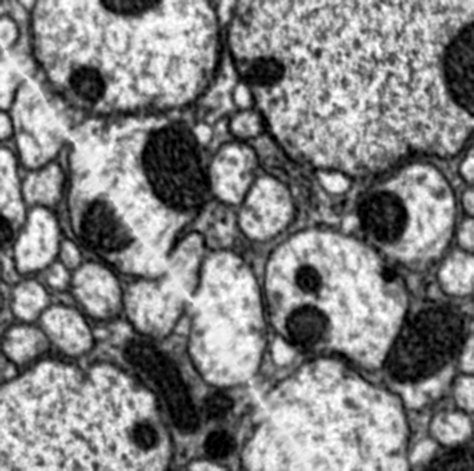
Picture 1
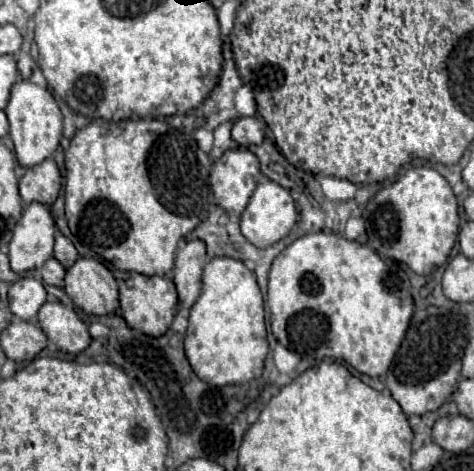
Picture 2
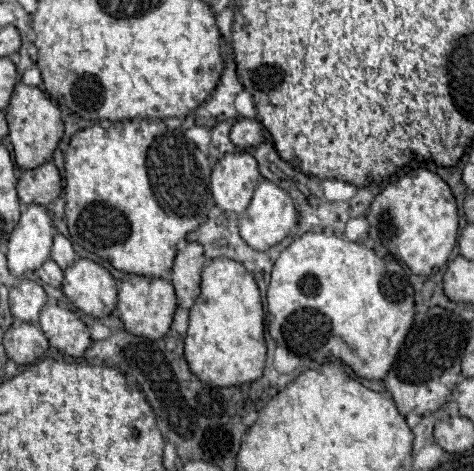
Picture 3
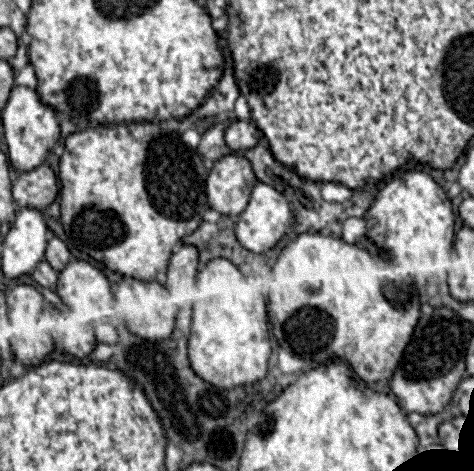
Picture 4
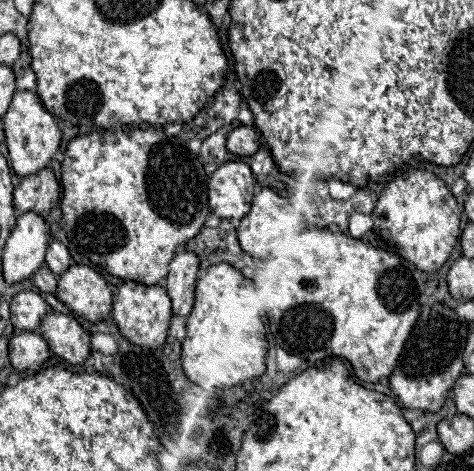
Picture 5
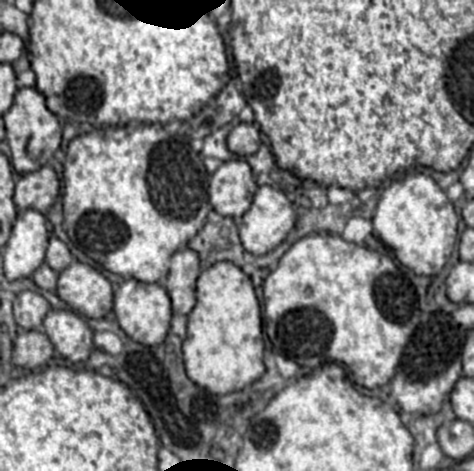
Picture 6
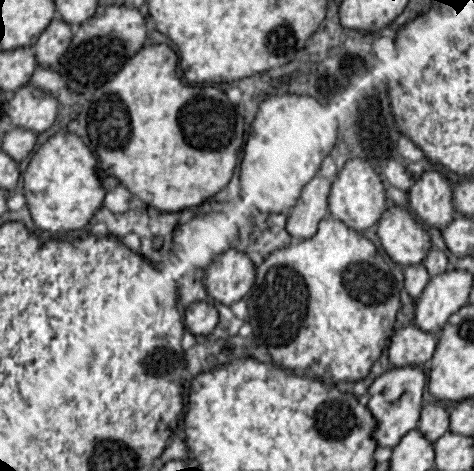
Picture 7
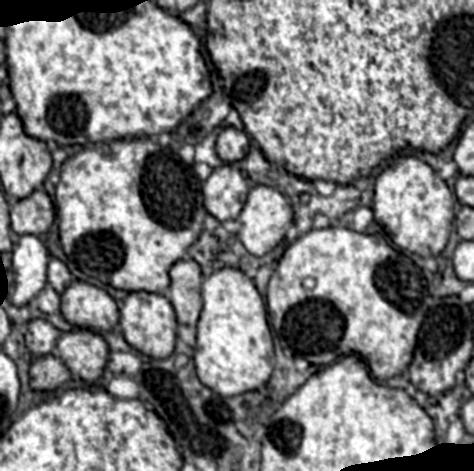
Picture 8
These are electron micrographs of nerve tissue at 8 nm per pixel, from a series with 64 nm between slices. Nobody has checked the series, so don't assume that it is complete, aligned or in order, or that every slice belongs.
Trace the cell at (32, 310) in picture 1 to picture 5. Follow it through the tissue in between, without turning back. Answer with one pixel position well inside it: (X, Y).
(28, 309)

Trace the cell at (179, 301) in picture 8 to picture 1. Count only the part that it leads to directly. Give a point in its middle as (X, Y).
(188, 257)

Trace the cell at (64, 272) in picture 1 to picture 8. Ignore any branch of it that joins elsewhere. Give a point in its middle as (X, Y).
(49, 302)

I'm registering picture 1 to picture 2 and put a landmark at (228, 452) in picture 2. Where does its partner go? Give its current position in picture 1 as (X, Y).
(231, 456)

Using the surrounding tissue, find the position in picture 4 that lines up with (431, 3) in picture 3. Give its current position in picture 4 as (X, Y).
(427, 4)

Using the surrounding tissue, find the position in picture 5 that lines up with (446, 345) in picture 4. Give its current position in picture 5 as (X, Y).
(444, 342)

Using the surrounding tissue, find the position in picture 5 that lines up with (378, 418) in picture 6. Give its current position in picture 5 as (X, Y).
(380, 414)

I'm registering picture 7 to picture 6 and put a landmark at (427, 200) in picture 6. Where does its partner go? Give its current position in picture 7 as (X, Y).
(44, 203)

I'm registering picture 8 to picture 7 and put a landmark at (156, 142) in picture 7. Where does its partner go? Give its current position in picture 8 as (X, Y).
(350, 286)

